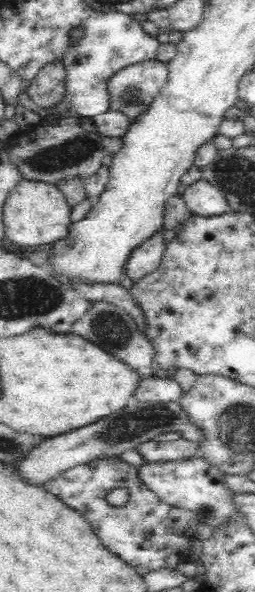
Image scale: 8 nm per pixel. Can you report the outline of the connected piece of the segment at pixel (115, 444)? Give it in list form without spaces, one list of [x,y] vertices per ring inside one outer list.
[[[131,399],[120,411],[85,425],[77,431],[63,433],[45,438],[39,446],[28,452],[25,461],[17,463],[20,478],[31,485],[43,486],[45,482],[53,481],[67,469],[85,465],[88,461],[119,456],[124,451],[137,449],[141,444],[153,440],[159,433],[178,432],[182,439],[197,443],[205,441],[205,433],[189,421],[186,412],[179,402],[137,402]]]

